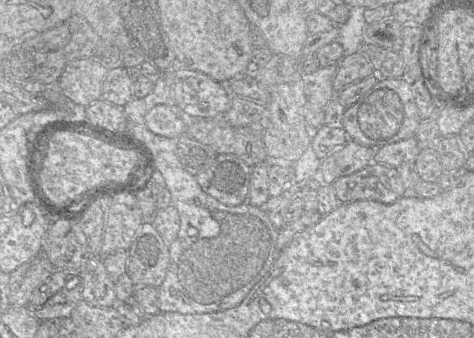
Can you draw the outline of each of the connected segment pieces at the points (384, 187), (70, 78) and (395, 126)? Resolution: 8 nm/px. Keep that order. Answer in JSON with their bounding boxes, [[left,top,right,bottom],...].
[[332,163,406,204],[56,58,108,106],[341,77,421,149]]

